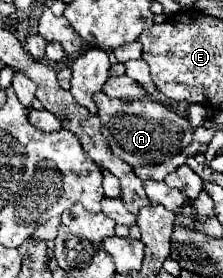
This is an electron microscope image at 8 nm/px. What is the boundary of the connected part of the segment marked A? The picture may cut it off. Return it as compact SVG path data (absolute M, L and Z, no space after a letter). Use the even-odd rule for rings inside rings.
M96 93L96 115L102 121L102 135L108 141L112 155L128 163L130 167L158 165L164 159L172 159L192 141L190 123L186 117L174 113L170 107L144 99L112 99L104 93Z

